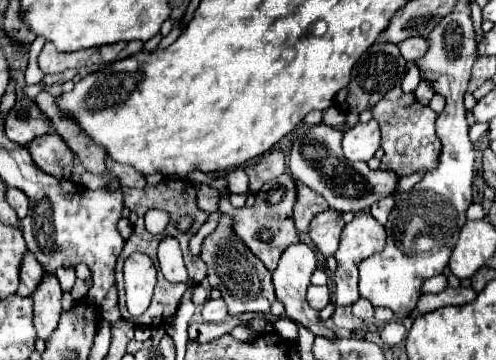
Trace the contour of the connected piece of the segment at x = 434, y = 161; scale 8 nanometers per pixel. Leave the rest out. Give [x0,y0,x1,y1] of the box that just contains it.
[371,87,441,179]

